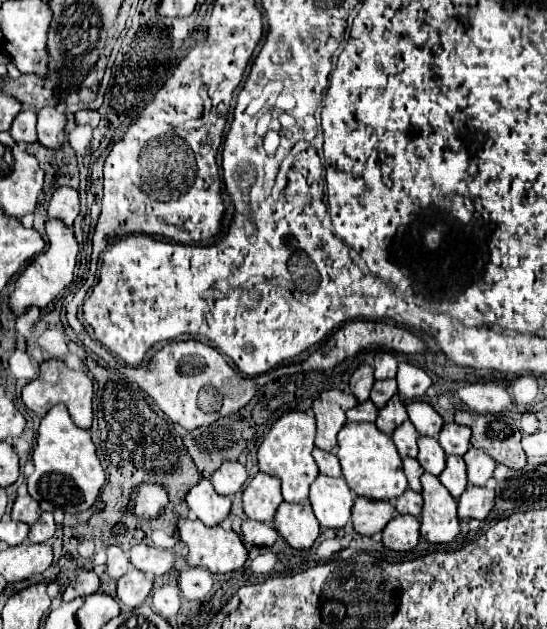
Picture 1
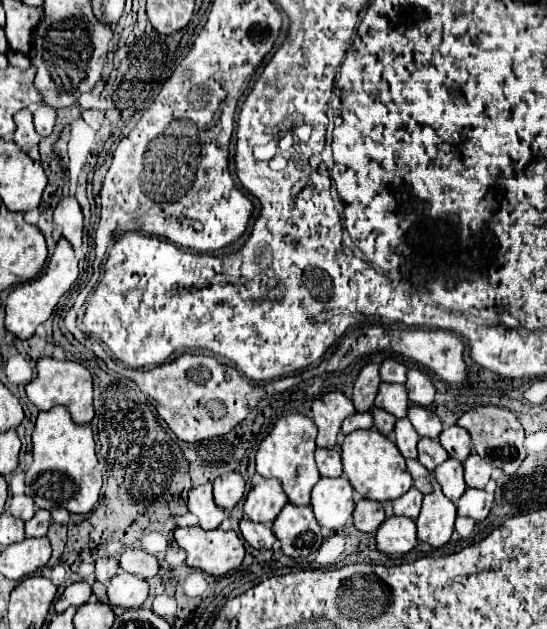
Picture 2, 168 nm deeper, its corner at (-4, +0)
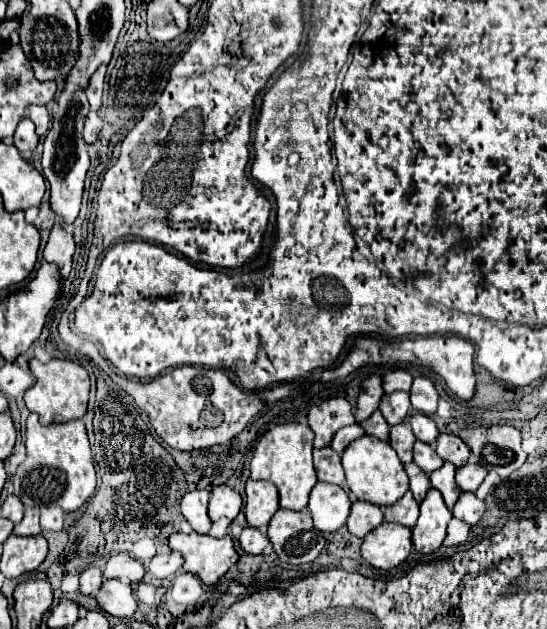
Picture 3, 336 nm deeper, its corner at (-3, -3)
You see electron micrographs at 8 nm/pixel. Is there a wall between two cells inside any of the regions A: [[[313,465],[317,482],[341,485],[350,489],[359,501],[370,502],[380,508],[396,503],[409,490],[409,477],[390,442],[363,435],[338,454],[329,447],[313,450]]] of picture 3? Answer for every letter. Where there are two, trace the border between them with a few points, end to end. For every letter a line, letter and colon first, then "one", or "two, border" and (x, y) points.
A: two, border (341, 454), (340, 462), (344, 472), (345, 486)

